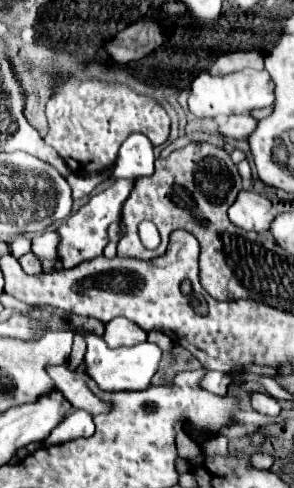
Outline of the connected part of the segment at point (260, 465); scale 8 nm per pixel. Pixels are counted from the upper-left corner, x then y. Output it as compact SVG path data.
M261 451L254 453L250 458L250 463L258 470L268 470L274 461L275 458L272 455Z

